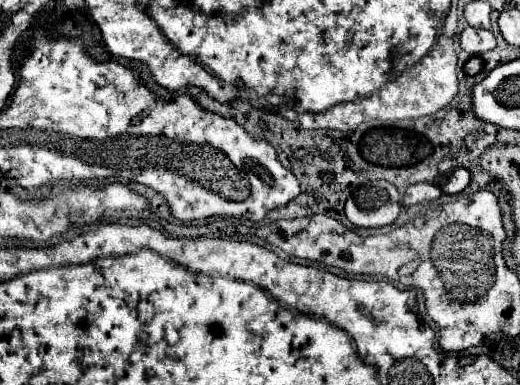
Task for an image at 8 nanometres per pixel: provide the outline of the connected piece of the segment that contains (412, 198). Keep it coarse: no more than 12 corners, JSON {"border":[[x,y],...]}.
{"border":[[413,184],[403,196],[403,206],[437,200],[435,184]]}

